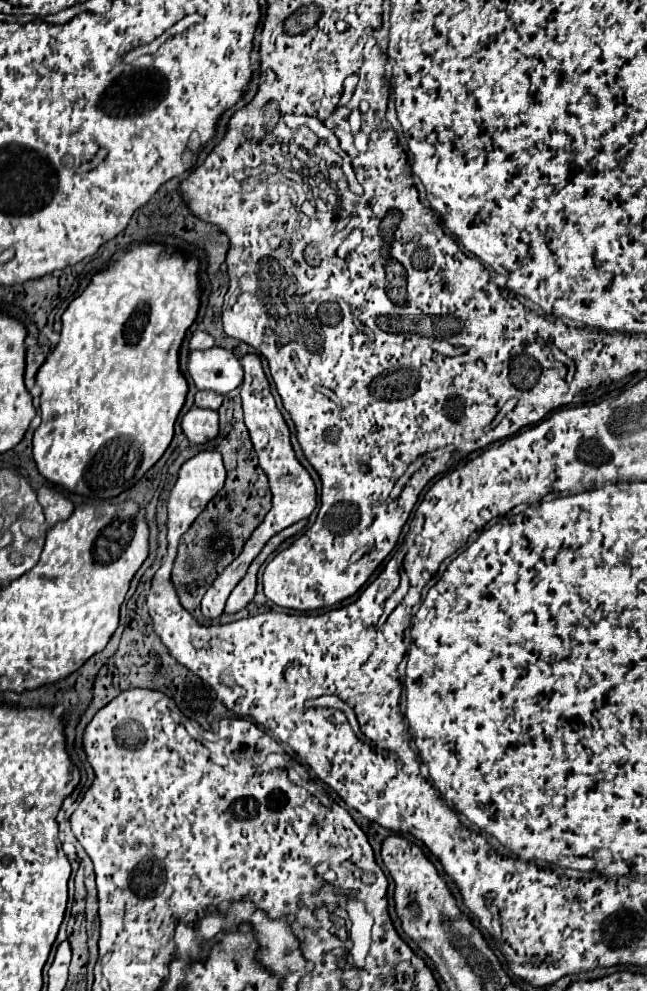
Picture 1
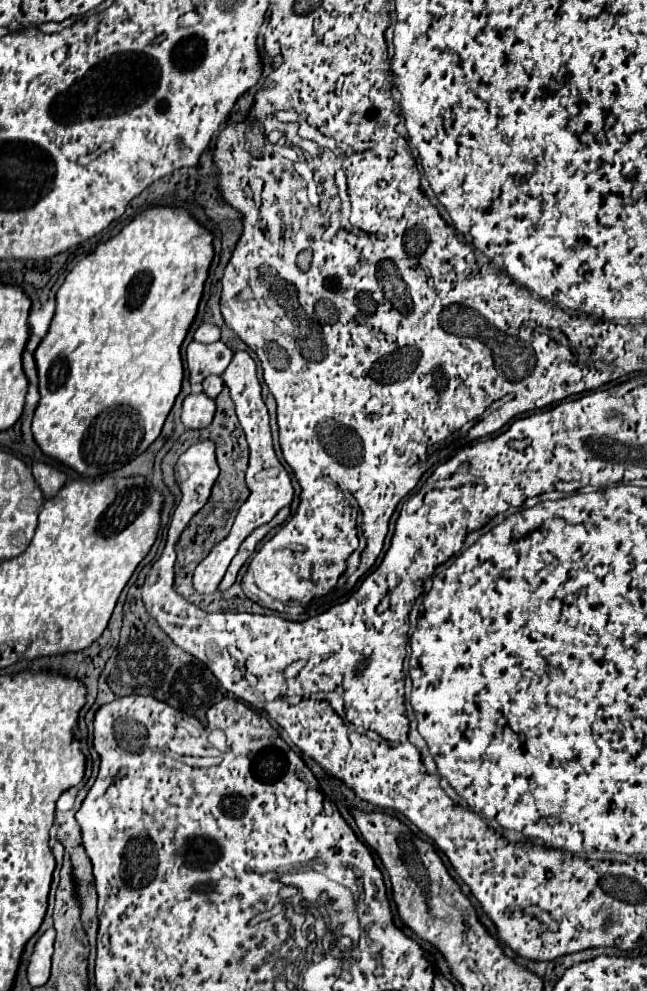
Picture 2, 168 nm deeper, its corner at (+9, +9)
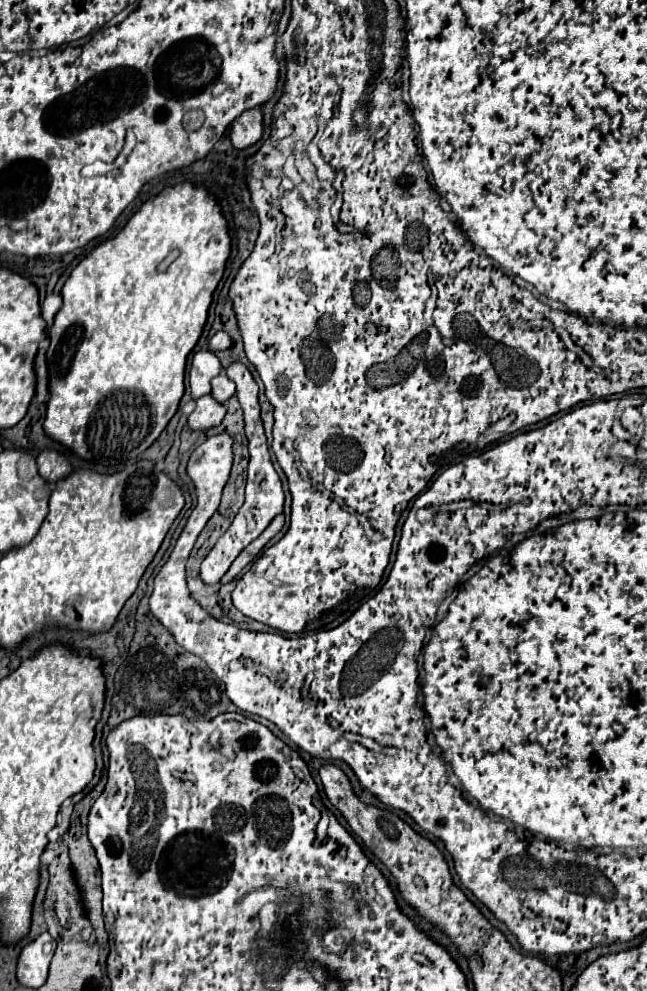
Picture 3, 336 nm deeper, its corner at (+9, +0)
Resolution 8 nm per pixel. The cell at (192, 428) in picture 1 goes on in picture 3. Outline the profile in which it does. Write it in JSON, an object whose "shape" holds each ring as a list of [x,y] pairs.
{"shape":[[[201,396],[197,400],[195,410],[187,418],[187,424],[191,430],[209,430],[215,428],[225,416],[225,406],[215,402],[213,396]]]}

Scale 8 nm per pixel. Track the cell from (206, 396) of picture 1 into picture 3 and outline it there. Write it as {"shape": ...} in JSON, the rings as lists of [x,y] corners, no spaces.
{"shape":[[[221,372],[217,378],[211,380],[211,396],[217,402],[227,402],[231,396],[235,394],[235,384],[225,376],[225,372]]]}

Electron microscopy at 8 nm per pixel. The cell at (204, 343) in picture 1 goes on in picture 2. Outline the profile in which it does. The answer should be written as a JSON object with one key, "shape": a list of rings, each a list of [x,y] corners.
{"shape":[[[203,323],[195,331],[195,341],[199,341],[199,343],[215,343],[215,341],[219,341],[219,337],[221,337],[221,329],[211,323]]]}

